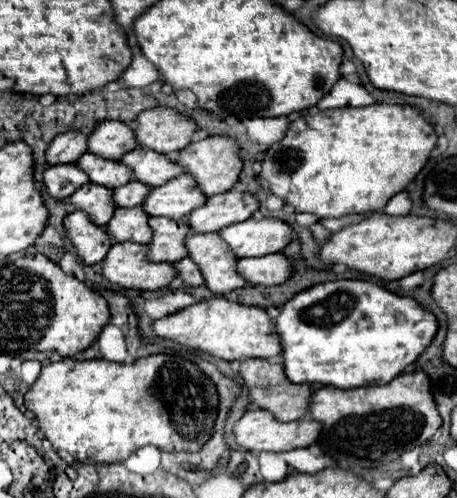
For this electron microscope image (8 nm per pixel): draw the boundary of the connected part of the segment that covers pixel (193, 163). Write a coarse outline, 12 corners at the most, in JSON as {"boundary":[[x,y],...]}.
{"boundary":[[209,136],[173,160],[205,196],[227,192],[241,172],[231,138]]}

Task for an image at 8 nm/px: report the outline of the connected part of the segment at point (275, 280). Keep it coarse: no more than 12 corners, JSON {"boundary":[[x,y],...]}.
{"boundary":[[283,254],[241,258],[237,274],[251,286],[283,284]]}

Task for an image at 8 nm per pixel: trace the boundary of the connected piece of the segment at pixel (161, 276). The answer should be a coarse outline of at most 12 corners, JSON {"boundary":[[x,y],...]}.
{"boundary":[[113,244],[101,274],[125,290],[161,290],[173,264],[147,262],[147,246]]}

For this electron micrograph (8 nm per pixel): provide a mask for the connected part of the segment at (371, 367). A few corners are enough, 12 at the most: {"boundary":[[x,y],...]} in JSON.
{"boundary":[[369,280],[295,294],[275,320],[295,384],[387,384],[437,318]]}

